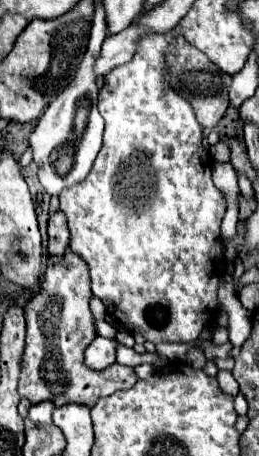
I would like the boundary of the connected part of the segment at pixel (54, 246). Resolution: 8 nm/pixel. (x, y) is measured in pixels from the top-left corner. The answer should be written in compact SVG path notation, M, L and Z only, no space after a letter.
M59 210L49 216L49 254L57 256L69 248L69 230L65 222L65 214Z

